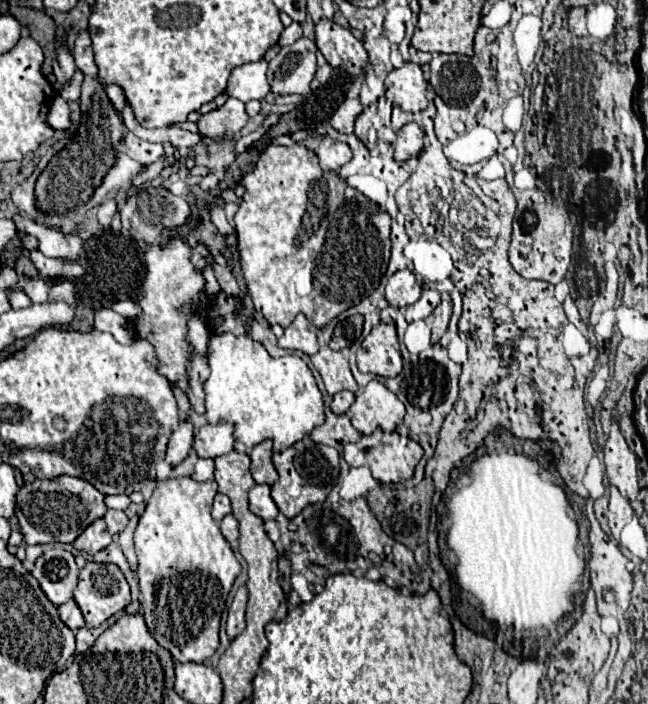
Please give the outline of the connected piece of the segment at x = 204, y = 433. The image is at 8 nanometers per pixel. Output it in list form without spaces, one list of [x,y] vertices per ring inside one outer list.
[[[206,424],[194,432],[194,452],[198,458],[218,458],[234,448],[232,424]]]

